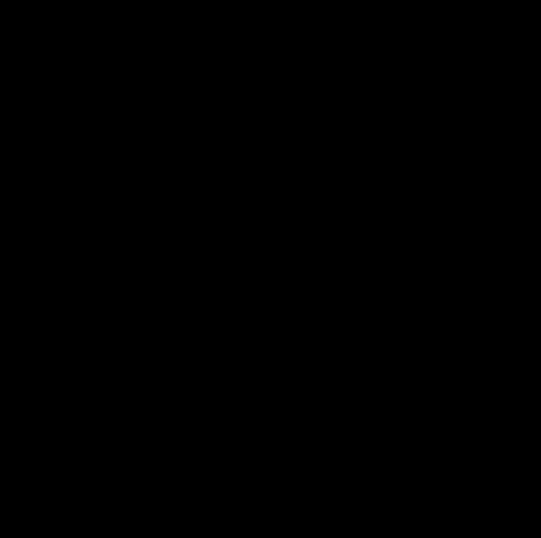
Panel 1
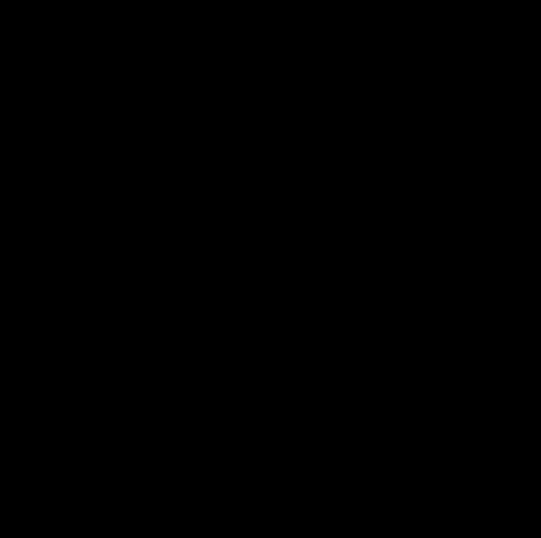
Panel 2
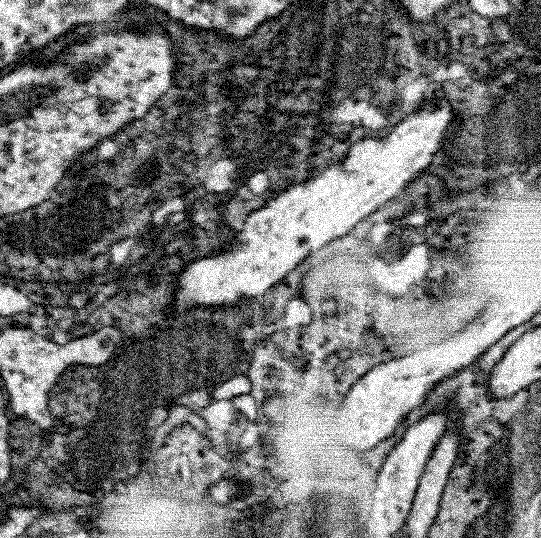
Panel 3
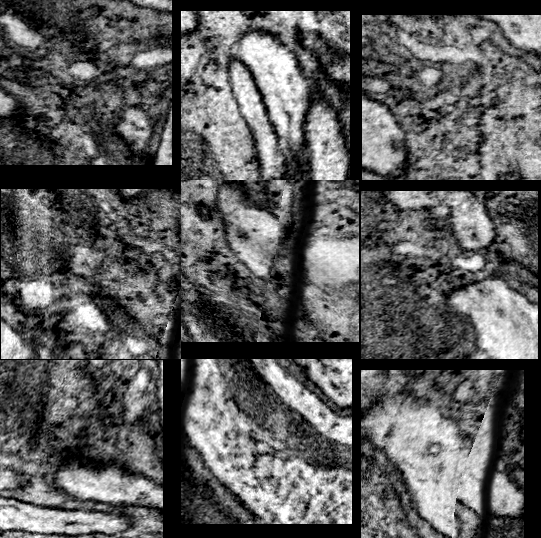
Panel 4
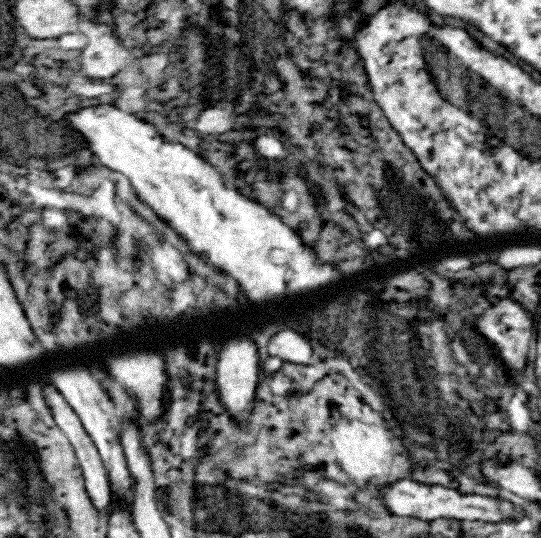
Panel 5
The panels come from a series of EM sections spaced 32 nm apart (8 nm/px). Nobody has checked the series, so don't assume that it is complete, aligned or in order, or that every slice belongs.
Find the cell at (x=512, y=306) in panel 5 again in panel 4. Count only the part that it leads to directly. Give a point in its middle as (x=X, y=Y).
(x=138, y=128)

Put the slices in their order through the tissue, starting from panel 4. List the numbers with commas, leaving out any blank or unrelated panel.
4, 5, 3

